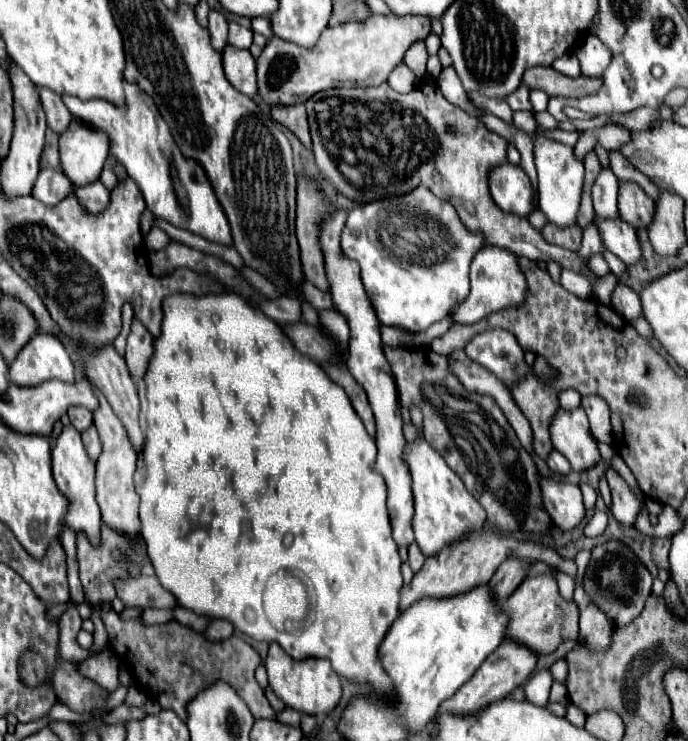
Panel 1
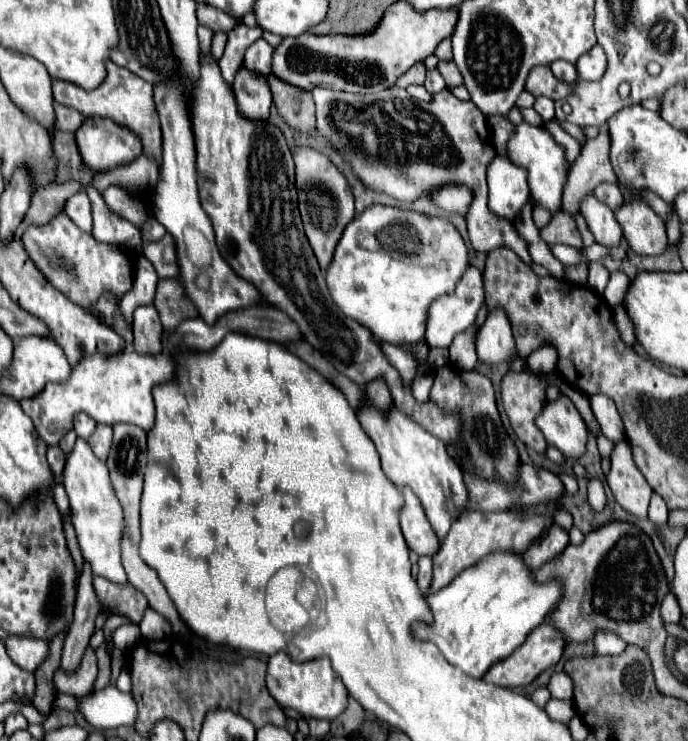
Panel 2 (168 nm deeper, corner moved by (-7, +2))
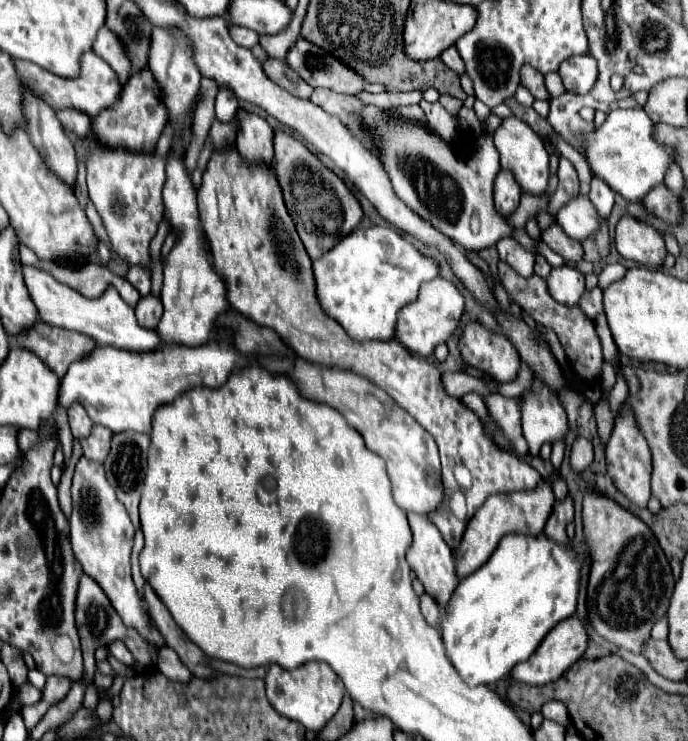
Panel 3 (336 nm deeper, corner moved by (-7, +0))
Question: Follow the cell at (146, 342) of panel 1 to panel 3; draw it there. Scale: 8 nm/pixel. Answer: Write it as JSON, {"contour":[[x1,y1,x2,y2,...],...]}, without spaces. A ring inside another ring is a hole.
{"contour":[[153,294,141,298,135,306,135,316,137,316,137,322,139,326,145,326,145,328,155,328,159,324,159,318,163,314,163,306,161,306,161,300]]}

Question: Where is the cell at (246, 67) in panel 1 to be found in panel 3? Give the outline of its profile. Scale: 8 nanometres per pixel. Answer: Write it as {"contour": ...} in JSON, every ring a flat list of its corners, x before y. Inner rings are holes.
{"contour":[[247,110,237,112,239,134,237,150,247,164,273,162,273,128,257,114]]}

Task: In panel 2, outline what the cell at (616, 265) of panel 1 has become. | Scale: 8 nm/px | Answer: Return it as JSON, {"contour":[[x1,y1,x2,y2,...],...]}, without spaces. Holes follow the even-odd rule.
{"contour":[[594,243,590,247,582,247,581,251,589,262,600,262,608,255,608,249,598,243]]}

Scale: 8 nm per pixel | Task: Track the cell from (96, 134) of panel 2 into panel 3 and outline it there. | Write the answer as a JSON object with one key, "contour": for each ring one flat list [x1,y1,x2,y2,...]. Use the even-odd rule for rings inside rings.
{"contour":[[149,66,147,70,141,70,139,74,131,74,127,84,123,86,117,102,105,110,101,110,93,118,93,134,99,138,101,144,107,144,109,148,127,148,131,152,143,150,153,152,155,144,167,124,167,108,163,106,163,90,155,82]]}

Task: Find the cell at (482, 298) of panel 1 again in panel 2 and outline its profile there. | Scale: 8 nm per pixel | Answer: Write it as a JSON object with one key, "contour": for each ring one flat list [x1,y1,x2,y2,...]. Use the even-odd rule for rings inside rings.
{"contour":[[469,266,463,278,459,280,457,288,453,294,437,298,431,308,429,308,429,320,427,320,427,332,425,332,425,342,429,346,439,346,439,348,449,348,451,340,471,328,475,324,475,318,485,304,485,282,483,282,483,272,477,266]]}

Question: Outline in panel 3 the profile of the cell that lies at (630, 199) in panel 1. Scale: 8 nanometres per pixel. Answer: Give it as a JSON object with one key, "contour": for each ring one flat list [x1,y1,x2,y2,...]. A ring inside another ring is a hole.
{"contour":[[629,216,621,218,617,224,615,246,623,258,651,268,661,268,667,256,663,236,651,226]]}

